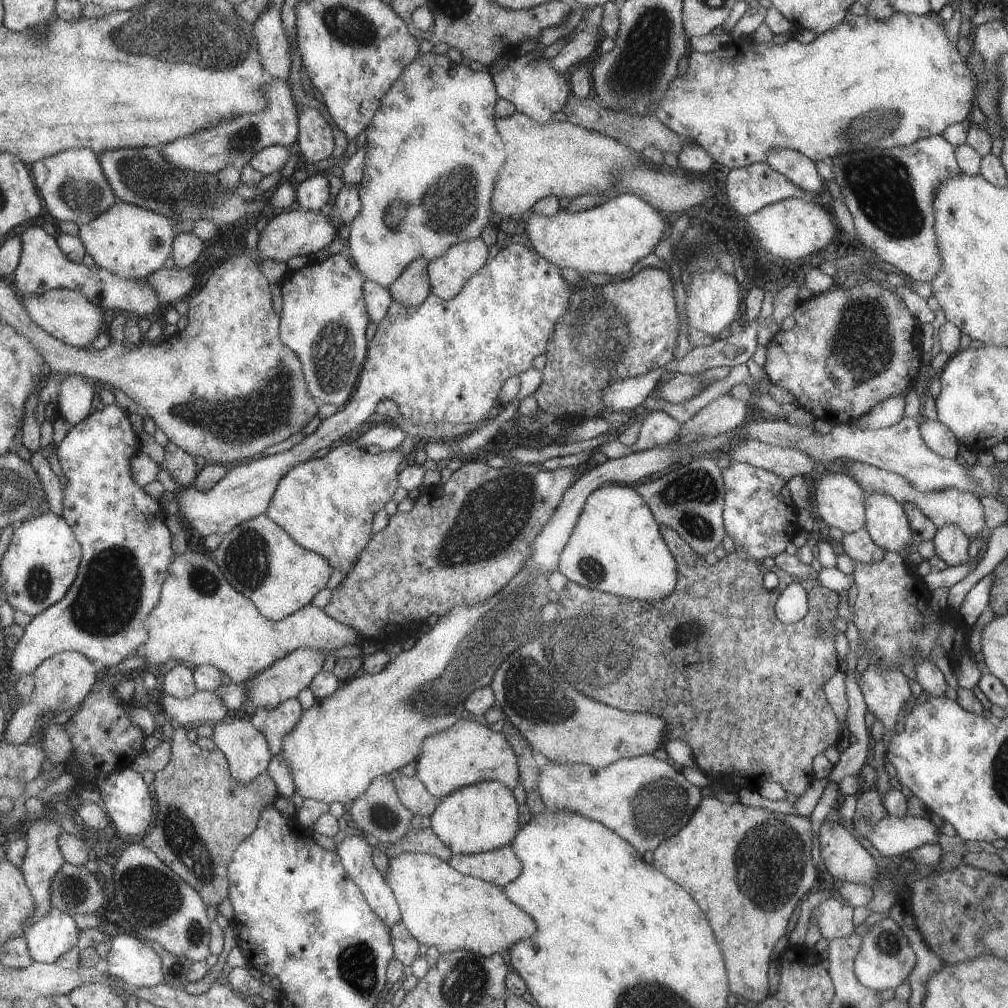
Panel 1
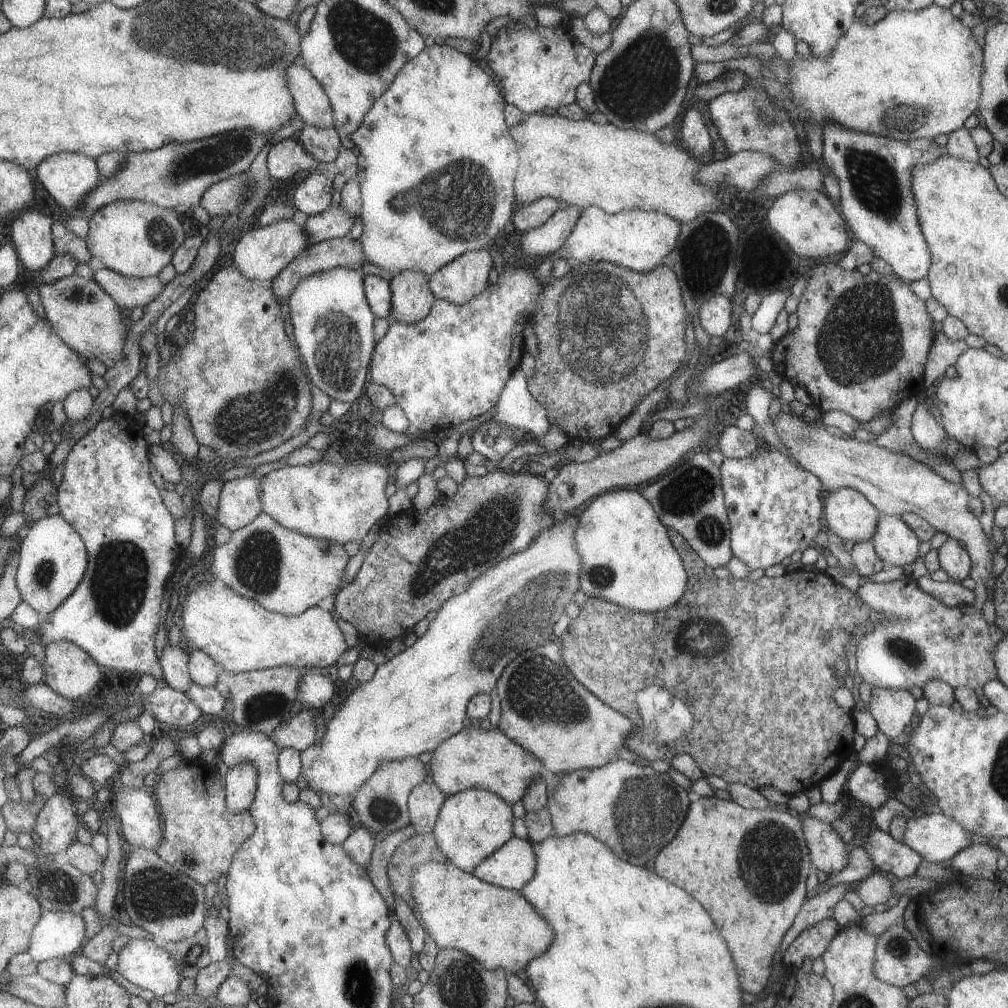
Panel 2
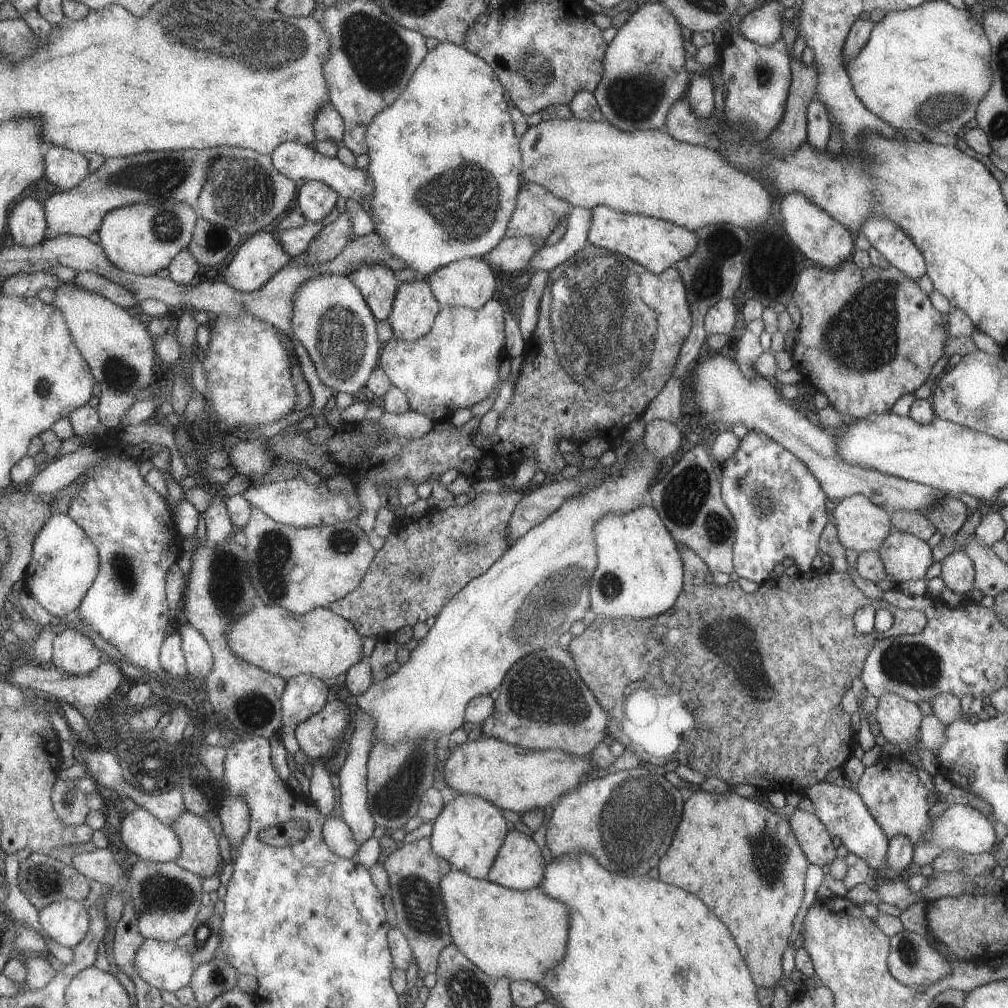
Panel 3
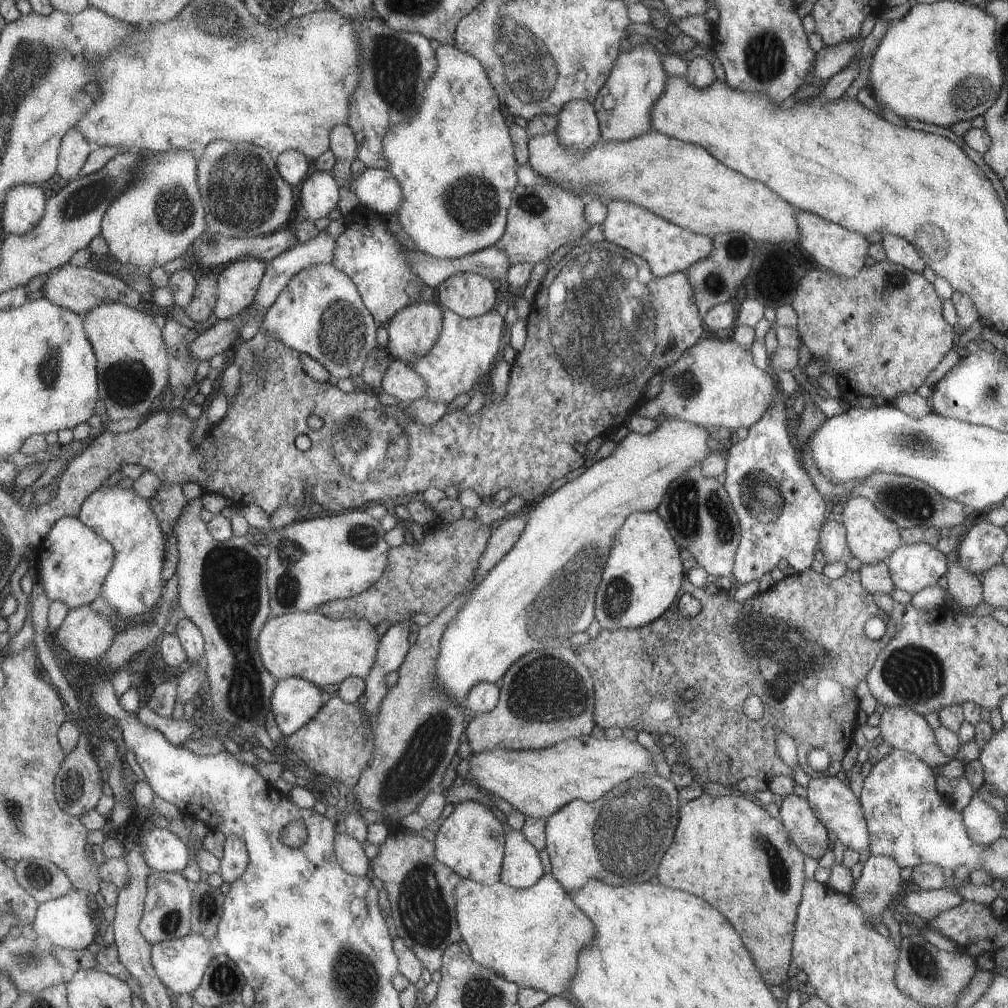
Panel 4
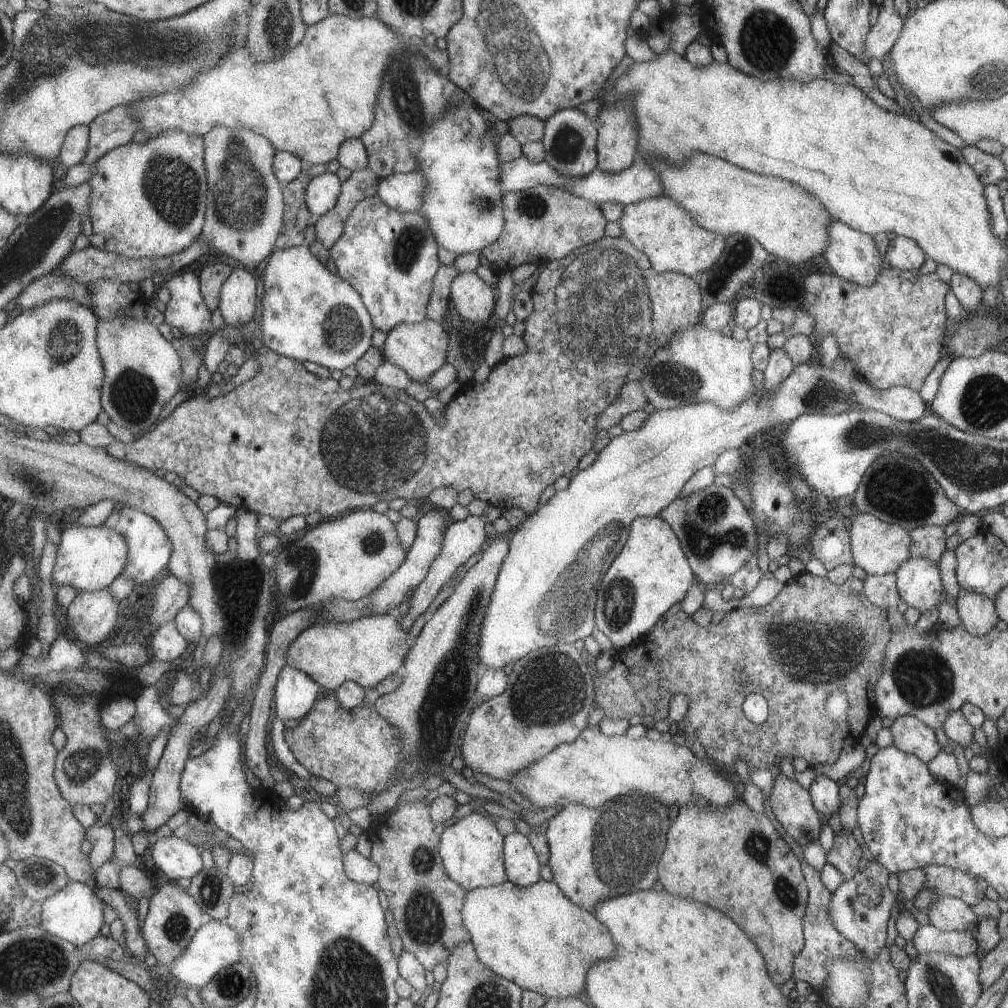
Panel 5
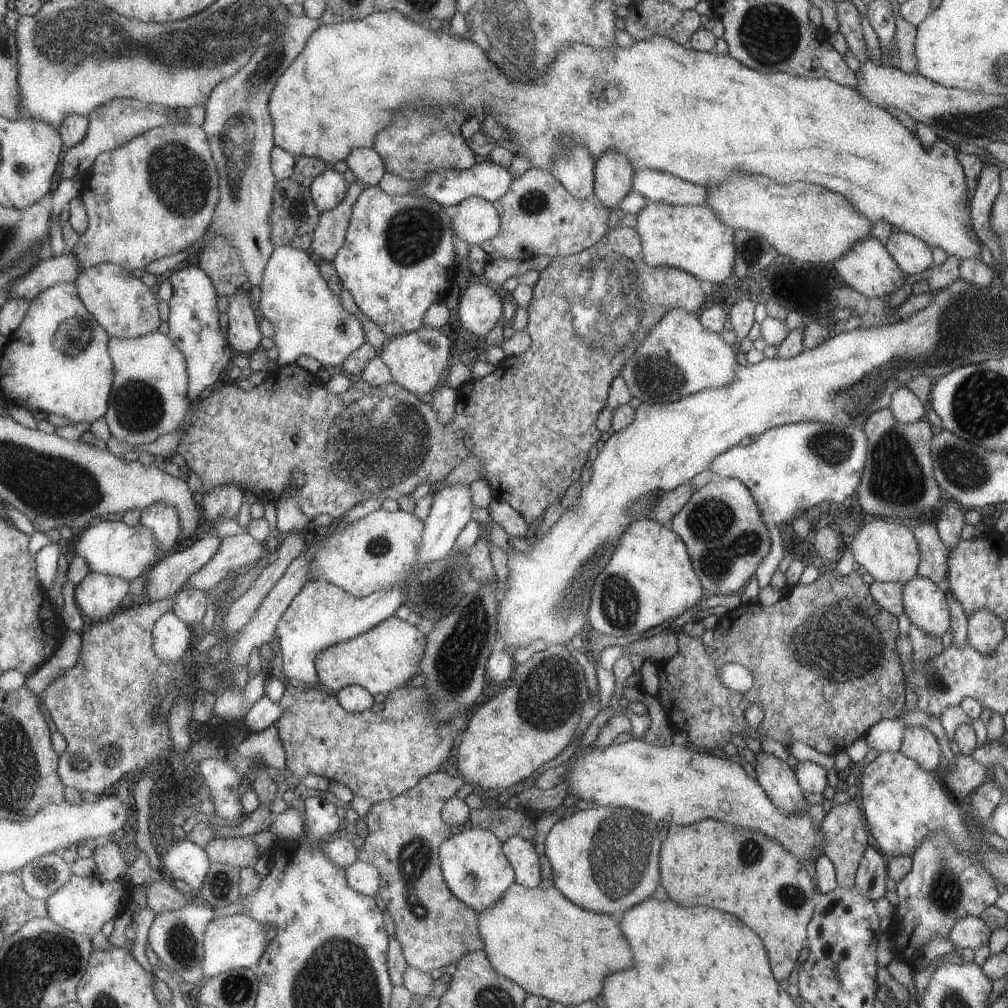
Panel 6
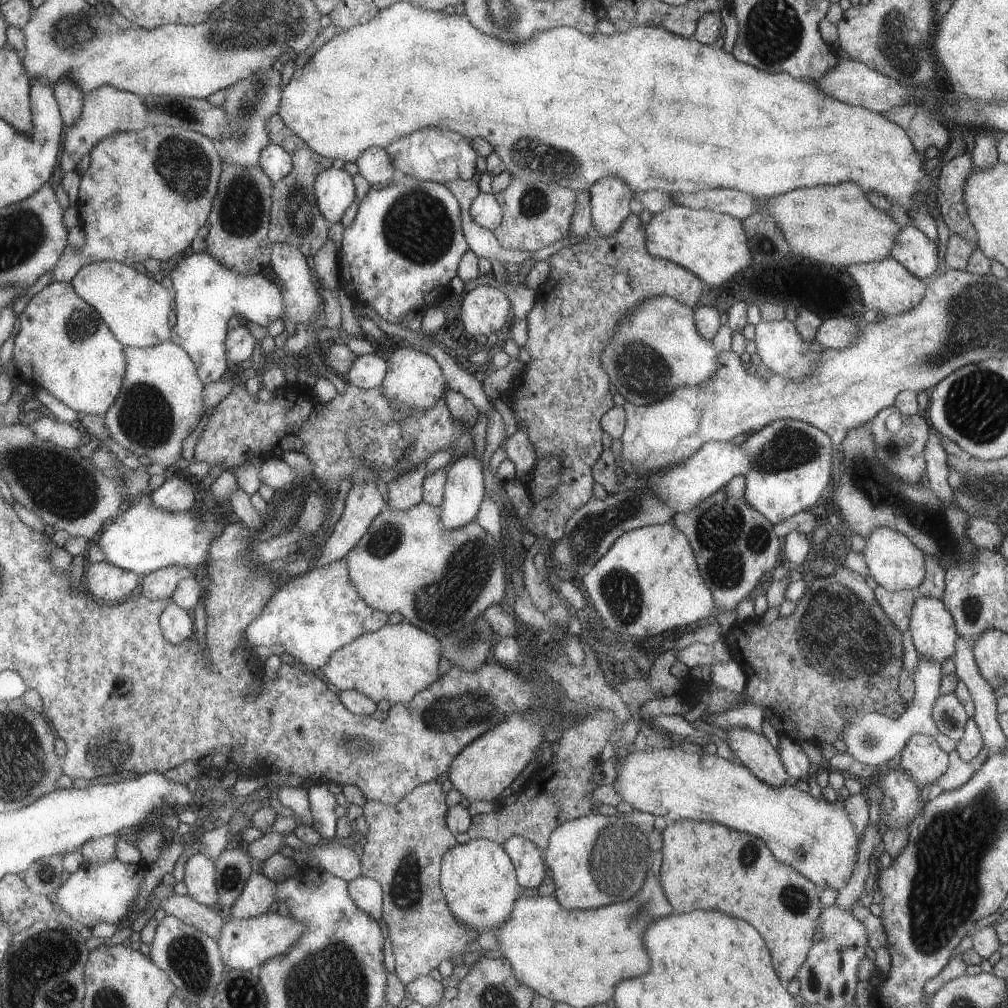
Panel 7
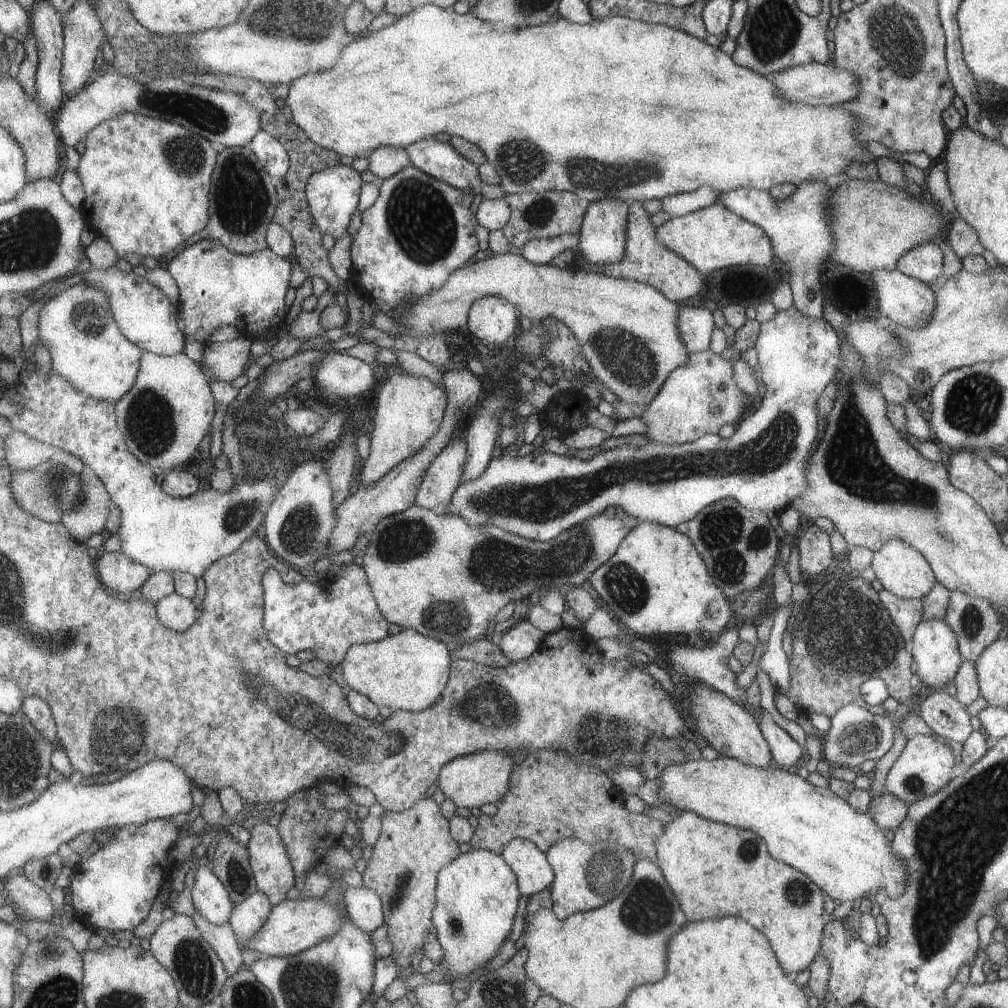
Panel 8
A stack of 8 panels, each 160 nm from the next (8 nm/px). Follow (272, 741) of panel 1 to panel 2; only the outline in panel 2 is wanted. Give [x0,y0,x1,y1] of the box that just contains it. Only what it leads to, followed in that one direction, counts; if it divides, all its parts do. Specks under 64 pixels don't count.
[268,709,315,752]

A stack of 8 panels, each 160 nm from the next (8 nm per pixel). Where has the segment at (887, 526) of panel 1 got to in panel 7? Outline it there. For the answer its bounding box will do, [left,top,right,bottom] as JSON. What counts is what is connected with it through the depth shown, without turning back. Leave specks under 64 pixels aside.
[908,597,956,664]

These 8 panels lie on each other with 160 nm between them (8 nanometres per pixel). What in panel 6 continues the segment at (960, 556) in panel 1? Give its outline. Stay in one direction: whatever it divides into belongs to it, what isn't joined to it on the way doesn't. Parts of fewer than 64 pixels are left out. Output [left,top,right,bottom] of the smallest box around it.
[966,609,1006,656]

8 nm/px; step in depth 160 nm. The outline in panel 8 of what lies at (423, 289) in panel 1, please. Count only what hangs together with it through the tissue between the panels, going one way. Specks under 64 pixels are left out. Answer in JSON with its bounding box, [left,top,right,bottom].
[355,366,447,486]

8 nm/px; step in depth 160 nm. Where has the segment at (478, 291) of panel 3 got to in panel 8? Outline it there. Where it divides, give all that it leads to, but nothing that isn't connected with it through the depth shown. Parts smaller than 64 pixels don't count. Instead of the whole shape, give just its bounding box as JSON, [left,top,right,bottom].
[467,295,517,344]

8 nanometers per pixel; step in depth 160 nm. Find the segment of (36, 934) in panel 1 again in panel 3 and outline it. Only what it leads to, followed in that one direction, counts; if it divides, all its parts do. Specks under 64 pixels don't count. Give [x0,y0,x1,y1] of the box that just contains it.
[39,898,90,947]

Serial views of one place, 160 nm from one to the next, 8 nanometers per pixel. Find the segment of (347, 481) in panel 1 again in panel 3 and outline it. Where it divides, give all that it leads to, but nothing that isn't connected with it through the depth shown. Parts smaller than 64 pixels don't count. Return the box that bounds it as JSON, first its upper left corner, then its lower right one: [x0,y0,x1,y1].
[242,476,360,528]

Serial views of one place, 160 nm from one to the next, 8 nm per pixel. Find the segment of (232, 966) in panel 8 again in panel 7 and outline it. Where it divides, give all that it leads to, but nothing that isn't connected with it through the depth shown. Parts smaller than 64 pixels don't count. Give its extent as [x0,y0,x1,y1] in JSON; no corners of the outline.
[161,895,225,942]

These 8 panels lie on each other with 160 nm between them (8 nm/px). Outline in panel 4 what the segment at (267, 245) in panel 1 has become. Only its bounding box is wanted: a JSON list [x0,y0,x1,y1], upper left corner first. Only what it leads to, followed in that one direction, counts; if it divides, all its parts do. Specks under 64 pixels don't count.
[212,257,267,320]

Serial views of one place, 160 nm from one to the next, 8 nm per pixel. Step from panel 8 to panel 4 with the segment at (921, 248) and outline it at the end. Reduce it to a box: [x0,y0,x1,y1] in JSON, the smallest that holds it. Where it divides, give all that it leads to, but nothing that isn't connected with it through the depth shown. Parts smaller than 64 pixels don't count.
[881,235,925,272]

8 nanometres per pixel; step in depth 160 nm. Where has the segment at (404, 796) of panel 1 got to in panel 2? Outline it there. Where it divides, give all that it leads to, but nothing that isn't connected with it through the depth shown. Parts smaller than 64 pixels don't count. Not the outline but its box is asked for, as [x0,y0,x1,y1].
[408,782,444,834]

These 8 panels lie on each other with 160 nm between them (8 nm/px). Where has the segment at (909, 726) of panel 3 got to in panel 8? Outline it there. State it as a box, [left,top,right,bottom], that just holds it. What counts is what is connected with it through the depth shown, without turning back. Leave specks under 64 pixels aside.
[885,734,954,804]

